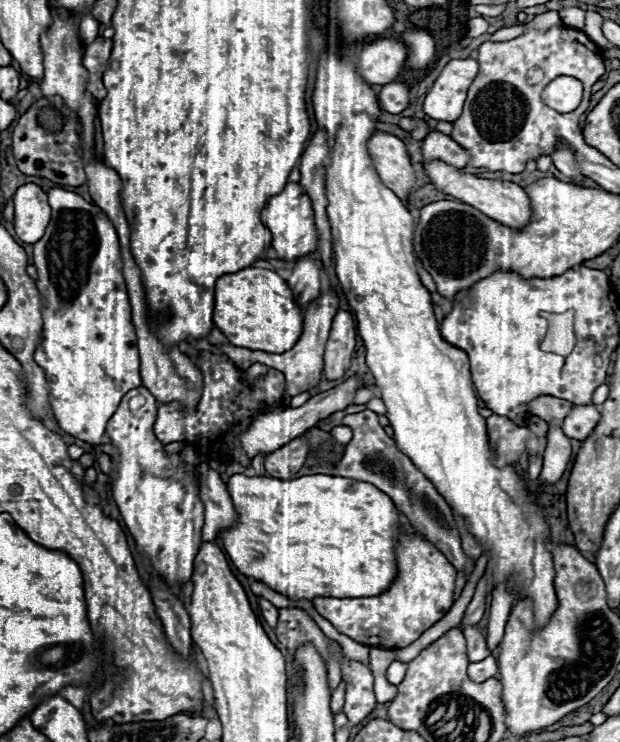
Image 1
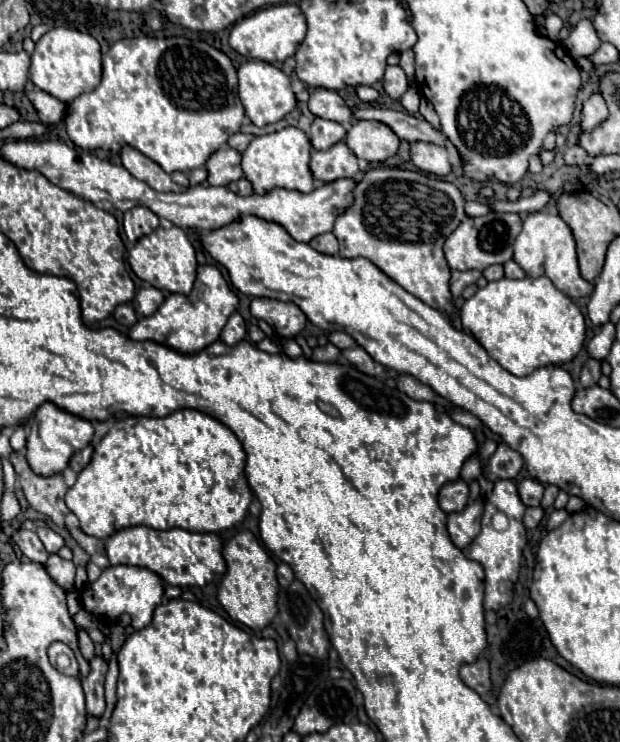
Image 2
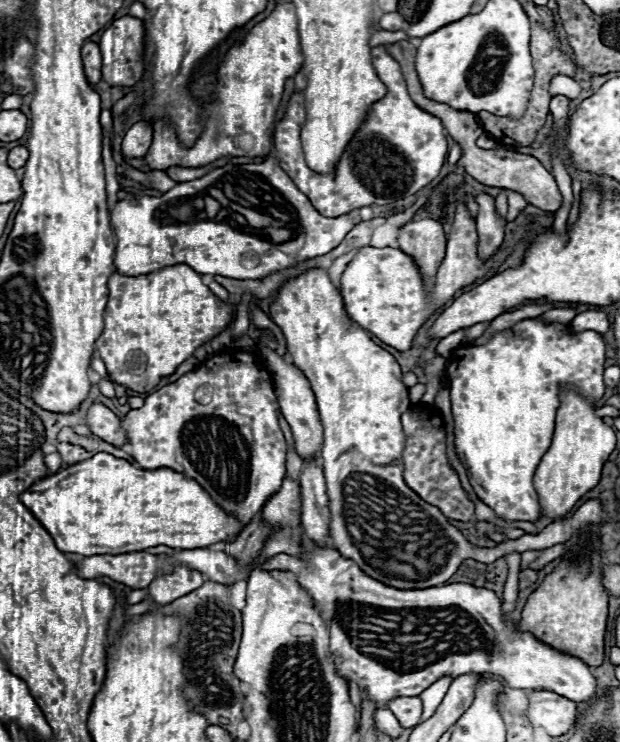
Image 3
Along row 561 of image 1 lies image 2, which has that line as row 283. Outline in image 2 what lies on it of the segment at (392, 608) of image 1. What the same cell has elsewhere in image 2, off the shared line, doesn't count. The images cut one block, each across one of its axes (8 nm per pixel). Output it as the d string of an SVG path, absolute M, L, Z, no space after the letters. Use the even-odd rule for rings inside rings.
M374 168L364 172L362 180L356 182L354 202L336 218L332 232L340 242L342 258L364 256L372 264L376 264L386 276L390 276L396 284L400 284L406 292L414 294L416 298L420 298L436 310L452 312L454 306L448 290L450 268L446 264L442 244L452 234L452 230L456 230L458 224L466 218L464 204L464 194L450 182L444 182L440 178L428 178L422 172L410 172L400 168Z

